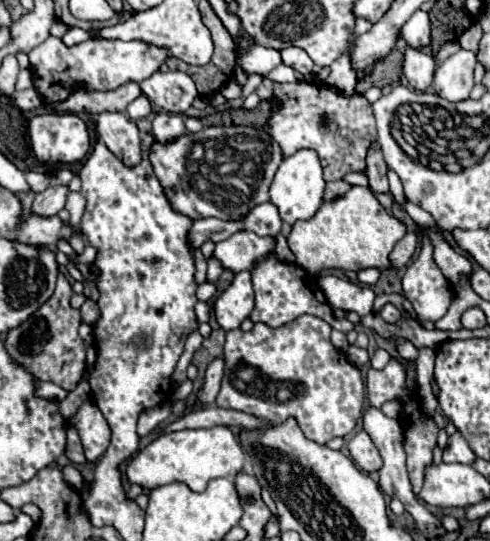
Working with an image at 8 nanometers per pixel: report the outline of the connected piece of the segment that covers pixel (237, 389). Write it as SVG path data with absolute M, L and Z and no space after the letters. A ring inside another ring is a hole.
M310 315L294 319L282 329L254 325L250 333L234 329L226 335L224 377L216 405L266 417L282 425L294 417L302 433L324 445L334 437L346 437L362 417L364 381L348 357L330 343L332 327Z

